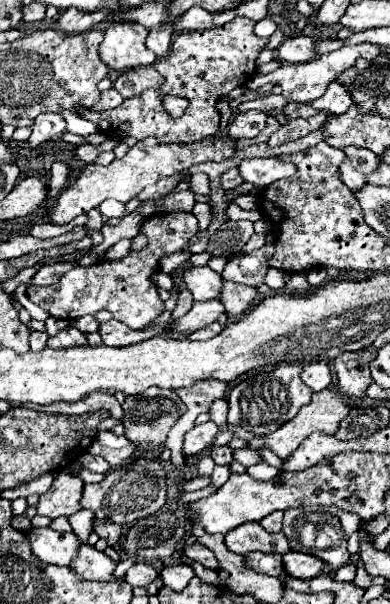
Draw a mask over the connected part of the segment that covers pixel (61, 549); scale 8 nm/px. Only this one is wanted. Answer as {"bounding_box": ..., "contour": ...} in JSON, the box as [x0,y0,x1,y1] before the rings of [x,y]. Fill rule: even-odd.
{"bounding_box":[29,527,79,565],"contour":[[[49,527],[31,529],[29,545],[35,557],[47,565],[69,565],[79,549],[79,539],[75,533],[59,533]]]}

